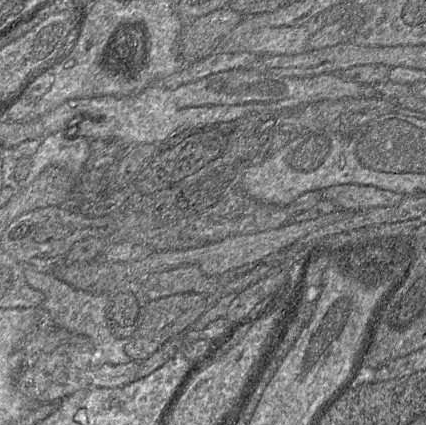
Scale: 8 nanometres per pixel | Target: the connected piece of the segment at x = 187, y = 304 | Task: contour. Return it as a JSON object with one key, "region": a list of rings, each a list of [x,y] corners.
{"region":[[[188,291],[151,300],[137,329],[127,338],[125,353],[141,362],[152,355],[167,340],[192,325],[209,308],[209,297],[202,293]]]}

